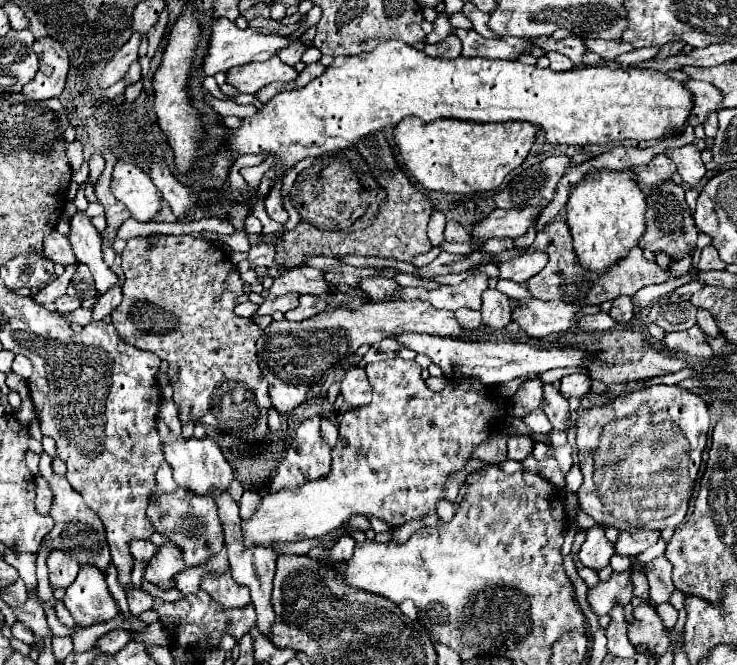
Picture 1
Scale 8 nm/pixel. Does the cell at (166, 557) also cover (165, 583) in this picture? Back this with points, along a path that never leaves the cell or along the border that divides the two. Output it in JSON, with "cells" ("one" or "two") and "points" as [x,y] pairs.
{"cells":"one","points":[[165,570]]}

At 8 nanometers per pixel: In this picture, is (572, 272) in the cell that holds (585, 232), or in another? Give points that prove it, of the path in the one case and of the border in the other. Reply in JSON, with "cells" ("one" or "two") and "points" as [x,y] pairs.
{"cells":"two","points":[[565,221],[570,228],[577,262],[586,271],[591,271],[596,275],[603,275],[603,272],[609,271],[609,268],[612,268],[617,263]]}

